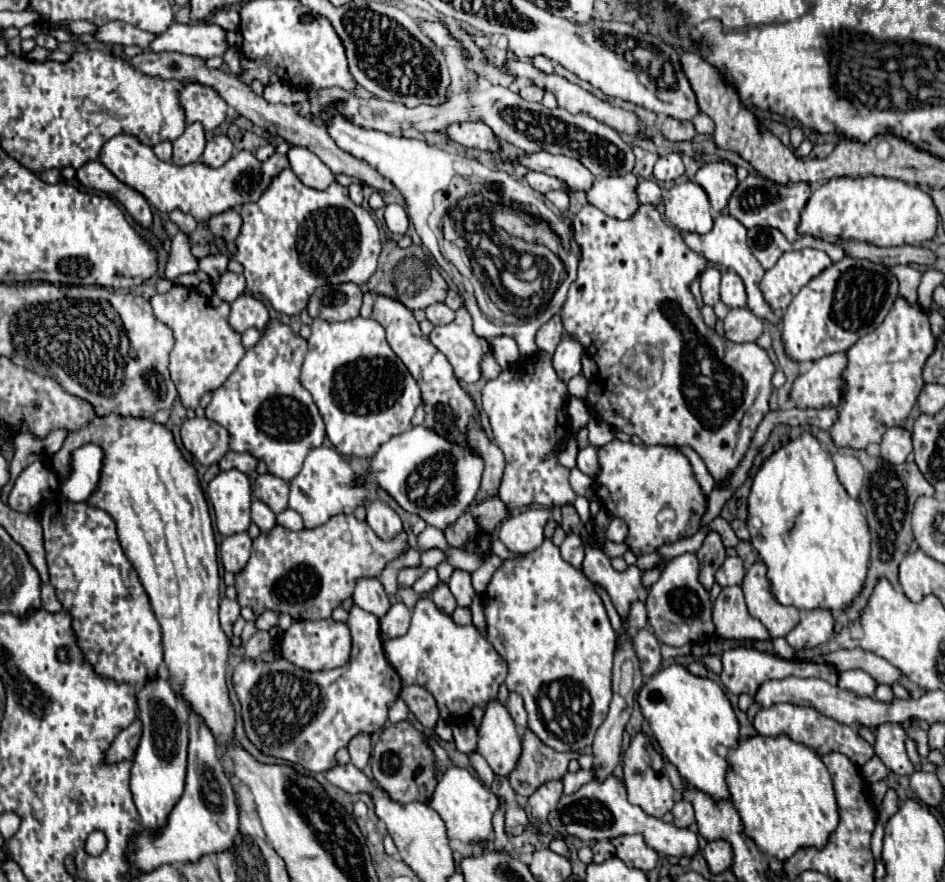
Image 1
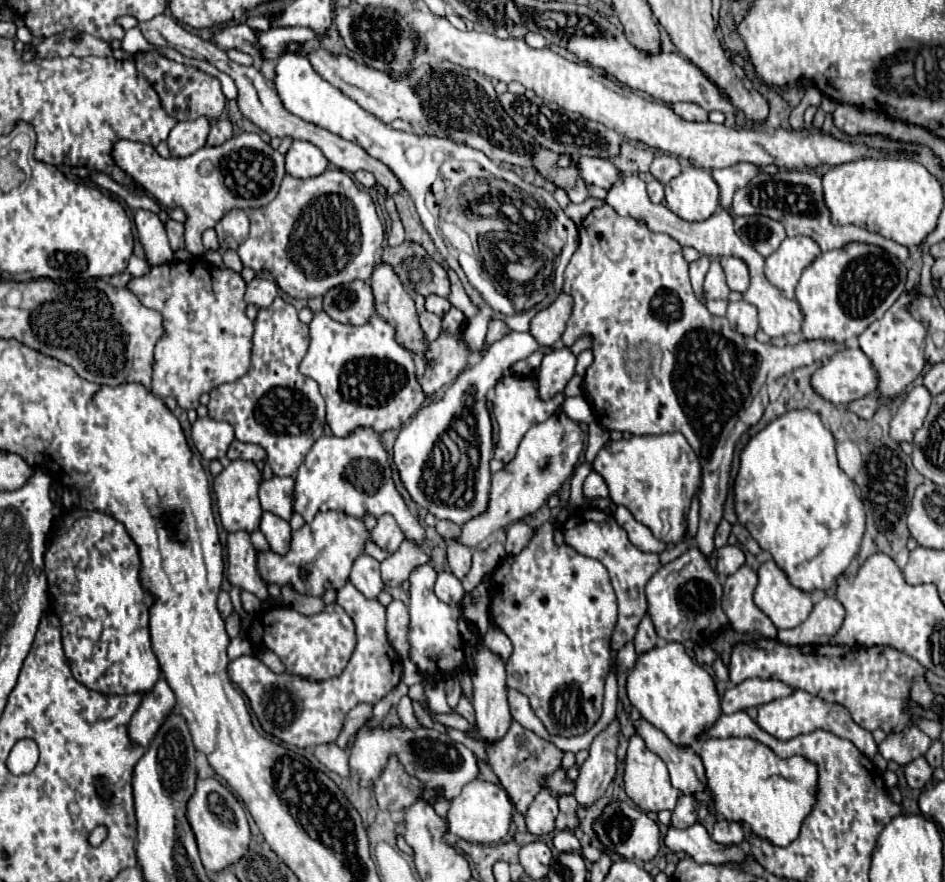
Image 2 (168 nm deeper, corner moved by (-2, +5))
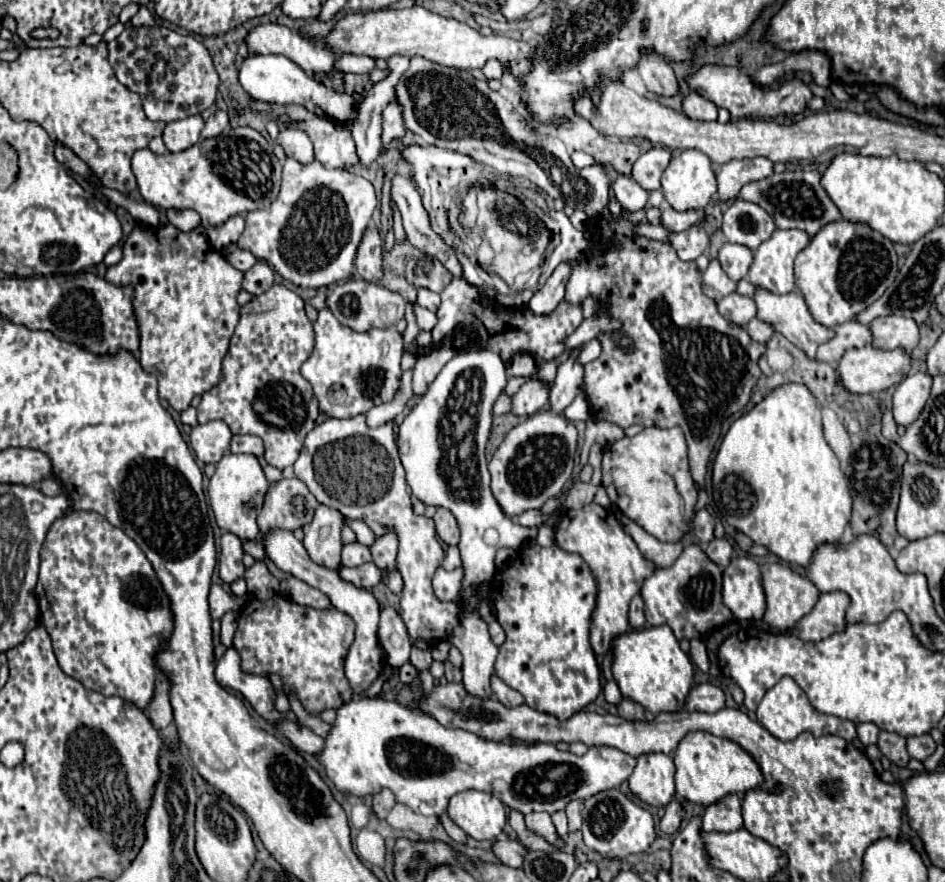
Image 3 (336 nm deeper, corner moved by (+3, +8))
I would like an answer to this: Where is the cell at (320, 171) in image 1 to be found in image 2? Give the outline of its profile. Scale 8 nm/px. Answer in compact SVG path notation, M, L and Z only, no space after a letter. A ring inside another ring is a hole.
M294 141L286 153L286 171L292 177L318 177L328 169L328 159L308 141Z

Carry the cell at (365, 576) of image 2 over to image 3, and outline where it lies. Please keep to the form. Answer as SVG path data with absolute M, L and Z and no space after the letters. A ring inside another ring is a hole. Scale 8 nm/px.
M351 542L351 544L345 544L343 550L341 550L341 564L343 566L361 566L361 564L367 564L371 562L371 552L367 546L359 544L359 542Z

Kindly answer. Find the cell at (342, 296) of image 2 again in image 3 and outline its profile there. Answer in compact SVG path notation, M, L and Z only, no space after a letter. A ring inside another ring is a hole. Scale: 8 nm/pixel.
M353 280L335 286L333 292L327 296L327 304L333 316L343 326L353 328L355 332L365 332L369 328L391 328L403 318L403 310L405 310L403 296L377 282L367 282L367 280Z

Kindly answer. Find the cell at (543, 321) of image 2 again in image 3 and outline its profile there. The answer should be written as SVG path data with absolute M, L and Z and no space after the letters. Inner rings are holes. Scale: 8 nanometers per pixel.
M561 262L553 274L549 276L549 280L545 282L543 288L539 288L533 298L529 300L529 308L535 314L549 314L557 308L557 304L561 302L561 298L565 296L565 284L569 280L569 262Z

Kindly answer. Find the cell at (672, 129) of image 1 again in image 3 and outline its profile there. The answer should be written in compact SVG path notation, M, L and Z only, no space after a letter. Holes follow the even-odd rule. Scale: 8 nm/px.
M697 92L689 94L683 100L683 110L691 120L717 120L717 106L709 100L705 100L703 96L697 96Z

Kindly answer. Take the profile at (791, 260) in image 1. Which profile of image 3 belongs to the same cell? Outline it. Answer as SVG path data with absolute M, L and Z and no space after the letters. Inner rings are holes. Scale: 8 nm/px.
M775 230L773 236L755 250L755 260L749 268L749 282L773 294L793 292L793 262L807 244L809 236L805 230Z

